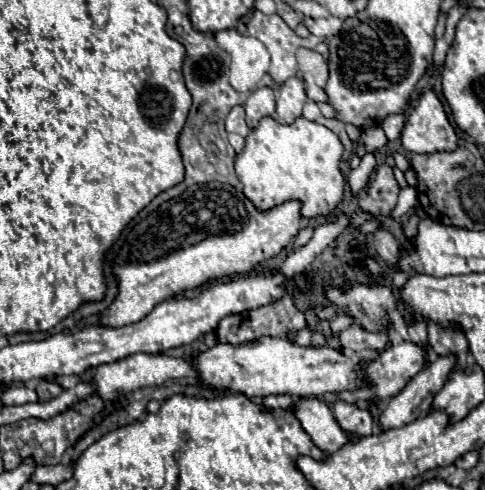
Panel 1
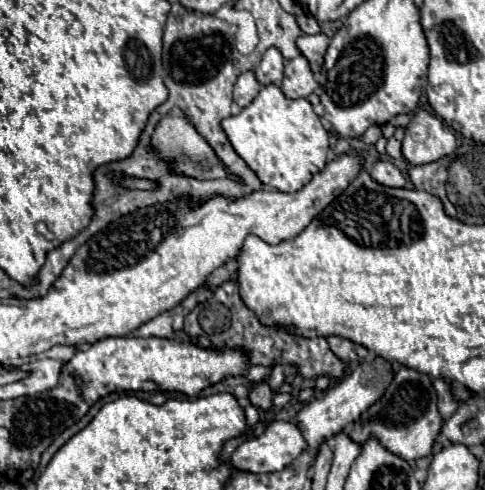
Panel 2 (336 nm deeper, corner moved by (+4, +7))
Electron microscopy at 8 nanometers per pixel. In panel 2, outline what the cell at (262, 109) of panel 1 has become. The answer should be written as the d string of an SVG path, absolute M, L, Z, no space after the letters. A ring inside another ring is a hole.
M270 47L264 53L264 57L262 57L262 61L254 73L256 73L256 79L260 85L270 85L270 83L280 85L282 73L284 73L284 57L280 55L280 51Z

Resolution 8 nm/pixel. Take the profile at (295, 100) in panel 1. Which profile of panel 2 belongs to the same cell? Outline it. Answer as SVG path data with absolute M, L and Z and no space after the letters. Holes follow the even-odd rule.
M298 55L296 59L286 61L284 79L282 79L280 89L288 99L308 97L310 93L314 93L316 87L318 87L318 83L312 77L312 71L310 71L310 65L308 65L306 57Z

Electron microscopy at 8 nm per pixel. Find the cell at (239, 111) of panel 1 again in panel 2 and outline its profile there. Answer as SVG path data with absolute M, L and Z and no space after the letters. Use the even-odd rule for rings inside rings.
M254 71L242 73L238 77L236 85L234 85L234 101L238 103L238 107L242 107L242 109L248 107L256 99L258 93L260 93L260 85L258 85L258 81L254 77Z

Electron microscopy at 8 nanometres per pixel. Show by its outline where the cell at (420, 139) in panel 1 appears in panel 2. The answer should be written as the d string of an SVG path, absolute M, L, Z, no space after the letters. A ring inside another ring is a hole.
M426 109L412 115L405 128L402 153L410 165L424 165L450 155L456 149L456 137L442 119Z

